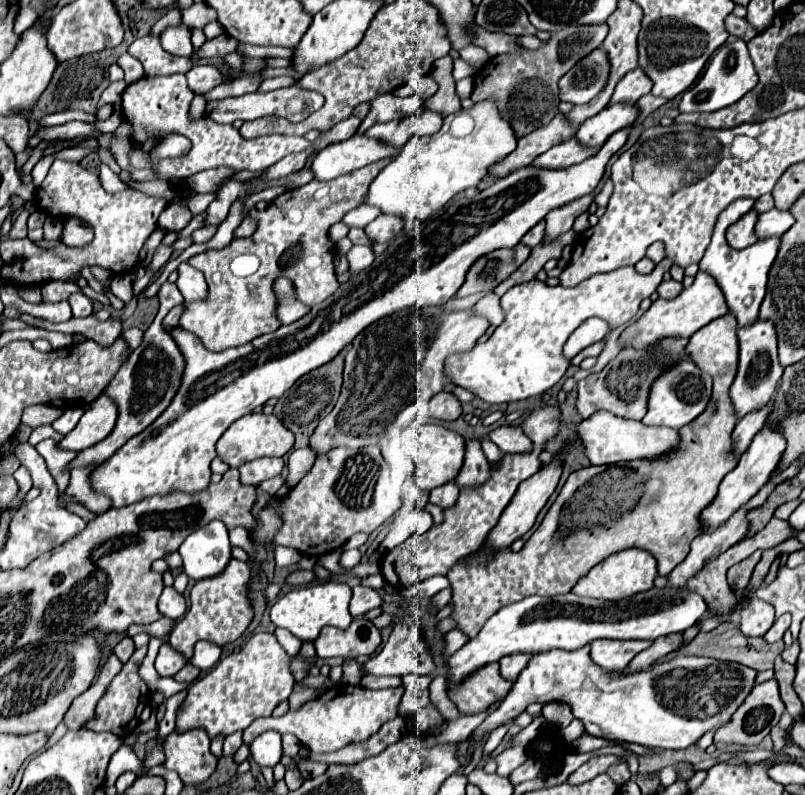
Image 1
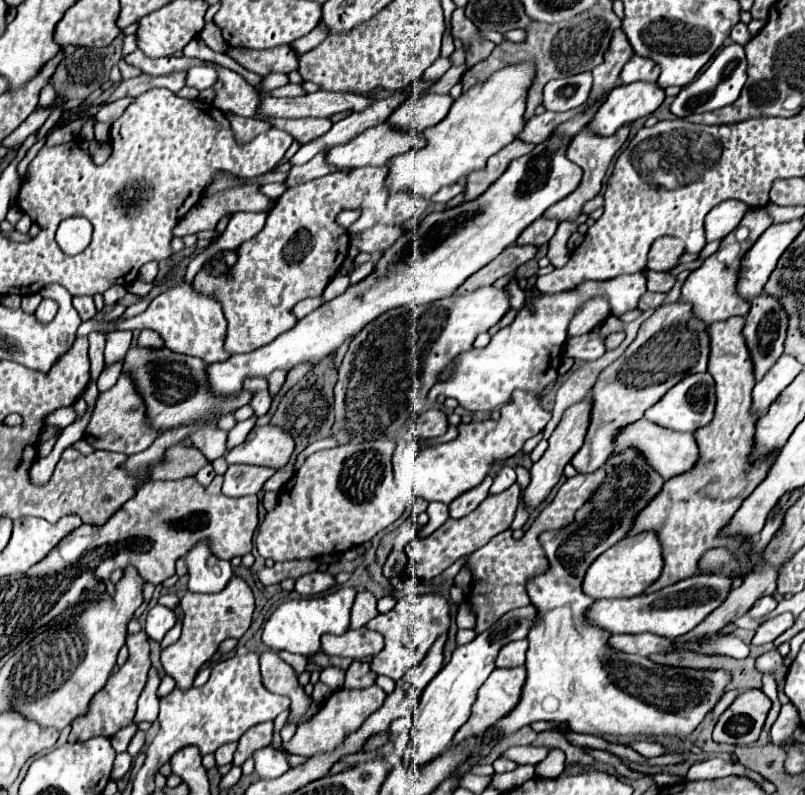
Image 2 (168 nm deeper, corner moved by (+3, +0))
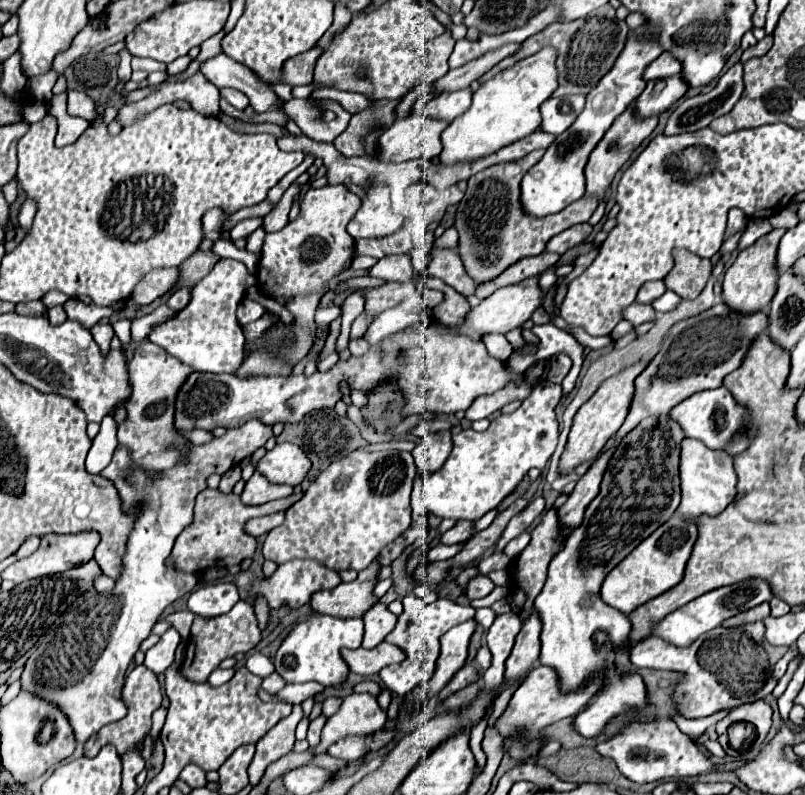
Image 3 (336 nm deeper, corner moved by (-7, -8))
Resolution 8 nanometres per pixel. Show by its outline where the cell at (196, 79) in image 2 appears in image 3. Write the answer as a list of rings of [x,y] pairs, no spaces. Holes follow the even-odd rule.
[[[220,88],[220,96],[224,100],[228,100],[236,110],[246,108],[246,104],[248,104],[248,96],[240,90],[234,90],[234,88]]]

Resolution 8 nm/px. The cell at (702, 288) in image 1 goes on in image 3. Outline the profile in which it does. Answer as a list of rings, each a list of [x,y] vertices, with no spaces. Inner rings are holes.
[[[776,228],[772,232],[768,232],[766,236],[758,238],[752,246],[748,246],[746,250],[742,250],[738,254],[738,258],[734,260],[734,264],[726,270],[724,274],[724,282],[722,282],[722,298],[724,304],[740,314],[750,314],[750,312],[762,312],[768,308],[774,292],[776,292],[776,270],[774,270],[774,262],[776,262],[776,248],[780,238],[784,236],[784,228]]]

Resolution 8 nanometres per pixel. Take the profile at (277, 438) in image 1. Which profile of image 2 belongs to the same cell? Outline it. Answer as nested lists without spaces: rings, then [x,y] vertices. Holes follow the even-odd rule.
[[[262,426],[252,428],[248,438],[230,450],[224,458],[228,464],[254,464],[256,466],[268,466],[274,470],[280,470],[288,464],[290,456],[294,452],[294,440],[276,426]]]

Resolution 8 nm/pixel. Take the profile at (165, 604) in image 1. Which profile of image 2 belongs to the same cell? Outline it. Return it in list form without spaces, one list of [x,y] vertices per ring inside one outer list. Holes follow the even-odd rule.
[[[156,604],[154,608],[148,610],[148,616],[146,616],[146,634],[150,640],[156,640],[160,642],[168,630],[172,630],[172,626],[176,624],[176,614],[160,604]]]

